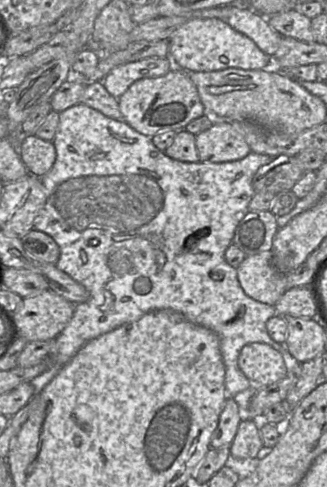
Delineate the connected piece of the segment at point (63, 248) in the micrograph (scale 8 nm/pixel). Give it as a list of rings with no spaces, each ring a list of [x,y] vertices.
[[[82,103],[59,113],[52,142],[56,159],[50,171],[41,177],[45,205],[35,218],[33,229],[47,234],[56,242],[60,255],[55,266],[83,285],[89,292],[89,298],[75,304],[72,318],[54,339],[47,369],[31,380],[34,395],[40,394],[90,340],[136,321],[146,313],[172,310],[217,334],[225,365],[226,392],[246,415],[256,386],[238,366],[242,347],[254,342],[271,345],[282,354],[288,372],[300,364],[285,343],[274,341],[268,334],[266,323],[277,314],[275,307],[249,297],[238,281],[237,269],[225,260],[225,251],[232,243],[235,229],[249,212],[248,205],[255,195],[254,175],[274,157],[251,151],[242,159],[222,163],[179,161],[168,157],[153,144],[151,137],[134,130],[124,120],[109,118]]]

